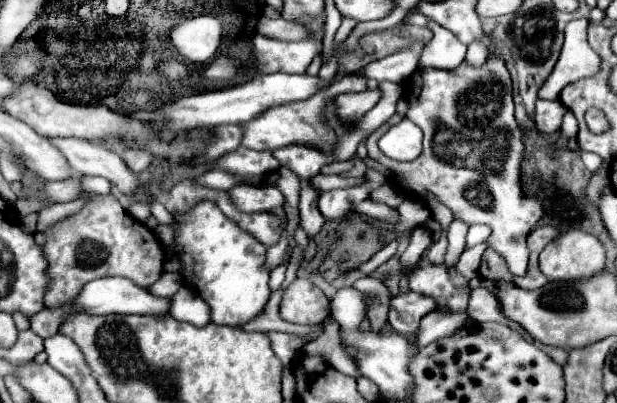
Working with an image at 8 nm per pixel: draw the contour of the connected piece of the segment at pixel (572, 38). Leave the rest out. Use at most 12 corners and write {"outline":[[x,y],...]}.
{"outline":[[589,20],[567,24],[561,58],[541,88],[559,98],[575,80],[595,76],[601,58],[587,42]]}

